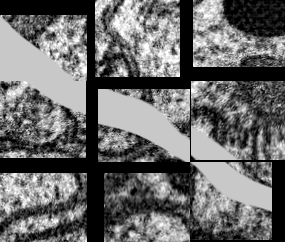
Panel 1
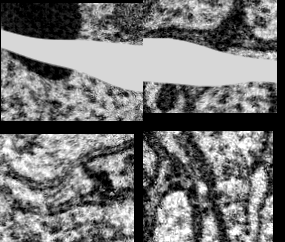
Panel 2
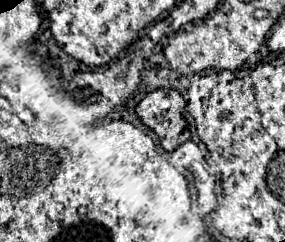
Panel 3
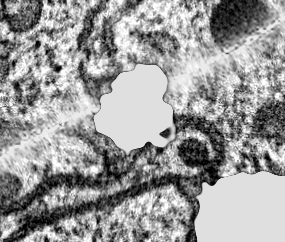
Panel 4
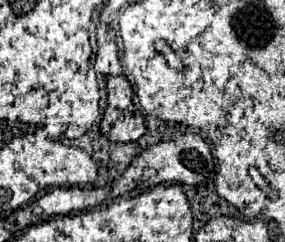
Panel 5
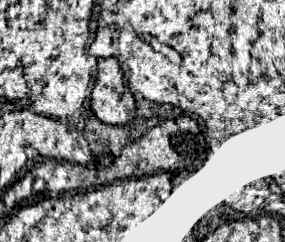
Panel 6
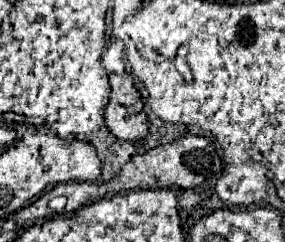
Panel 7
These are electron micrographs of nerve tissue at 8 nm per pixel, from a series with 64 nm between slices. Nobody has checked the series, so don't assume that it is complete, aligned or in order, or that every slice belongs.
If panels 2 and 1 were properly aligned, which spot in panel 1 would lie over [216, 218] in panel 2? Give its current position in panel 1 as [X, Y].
[53, 229]

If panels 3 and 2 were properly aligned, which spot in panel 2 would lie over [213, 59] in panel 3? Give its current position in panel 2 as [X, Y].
[158, 237]

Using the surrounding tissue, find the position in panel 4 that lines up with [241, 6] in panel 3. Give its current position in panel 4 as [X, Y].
[16, 177]

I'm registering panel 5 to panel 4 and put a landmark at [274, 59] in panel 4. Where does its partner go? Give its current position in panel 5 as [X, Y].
[275, 67]

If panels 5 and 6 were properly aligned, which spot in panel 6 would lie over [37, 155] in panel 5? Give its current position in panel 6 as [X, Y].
[24, 128]

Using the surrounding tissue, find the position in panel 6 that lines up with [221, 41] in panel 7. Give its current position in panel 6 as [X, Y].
[210, 23]

